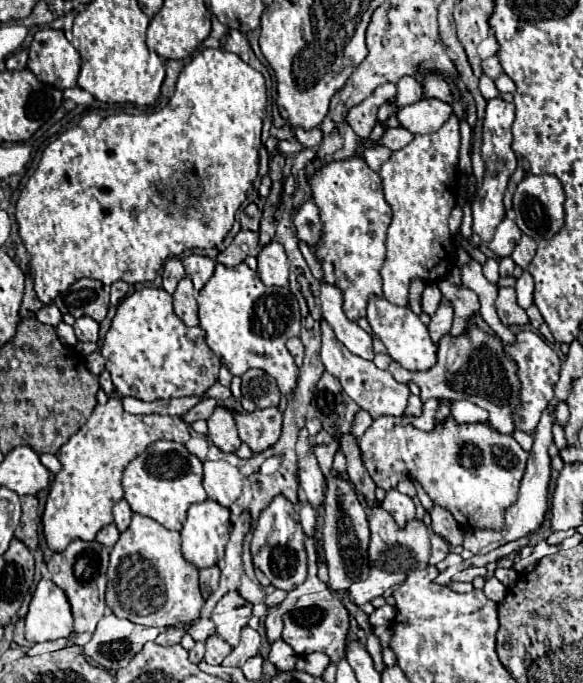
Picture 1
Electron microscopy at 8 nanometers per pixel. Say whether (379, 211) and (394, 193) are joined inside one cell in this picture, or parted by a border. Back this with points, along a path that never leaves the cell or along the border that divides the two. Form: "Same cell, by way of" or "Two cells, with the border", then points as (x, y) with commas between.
Two cells, with the border (378, 172), (385, 200), (391, 207), (392, 212), (391, 224), (389, 224), (389, 229), (386, 233), (386, 258), (379, 272), (382, 280), (382, 291)

